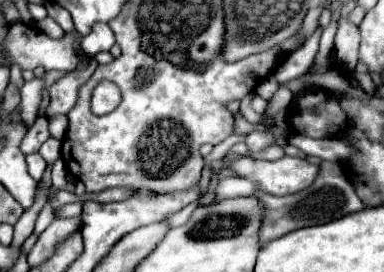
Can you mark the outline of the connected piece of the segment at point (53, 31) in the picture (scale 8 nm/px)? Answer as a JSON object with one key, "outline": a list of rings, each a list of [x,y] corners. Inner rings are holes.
{"outline":[[[45,17],[43,21],[39,21],[37,27],[39,27],[45,35],[49,35],[51,39],[61,39],[61,37],[65,35],[65,31],[59,27],[59,23],[57,23],[55,19],[51,19],[51,17]]]}

